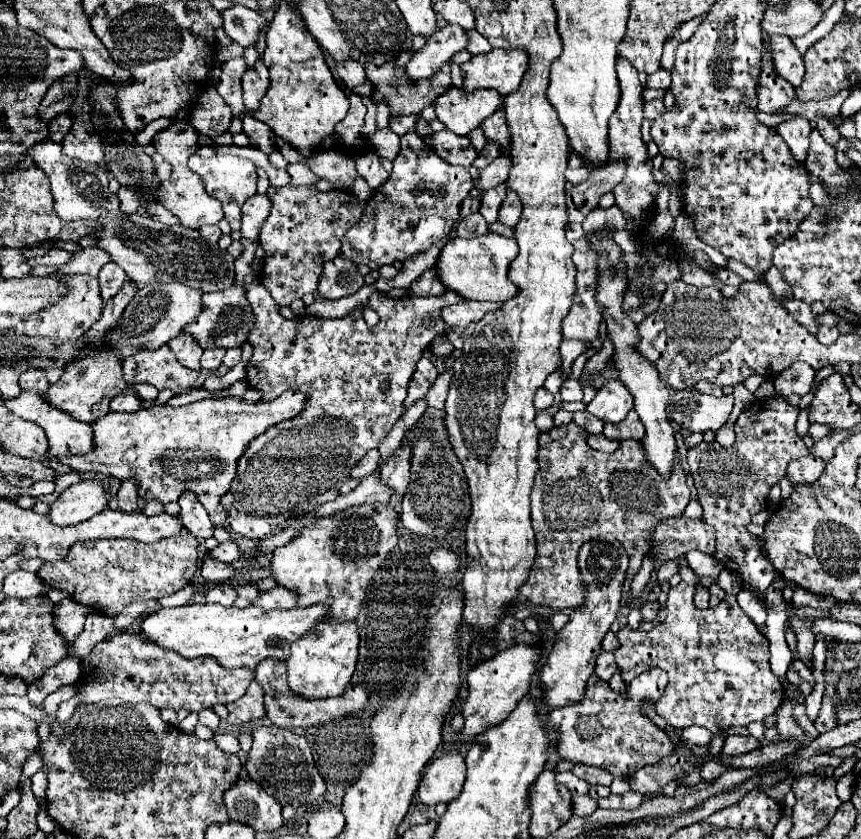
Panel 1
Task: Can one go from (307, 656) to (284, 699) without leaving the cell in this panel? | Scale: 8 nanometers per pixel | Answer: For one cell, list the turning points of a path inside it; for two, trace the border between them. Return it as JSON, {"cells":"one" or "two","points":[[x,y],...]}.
{"cells":"two","points":[[285,661],[287,683],[290,690],[294,691],[296,696],[301,696],[305,699],[326,699],[343,696],[346,688],[353,682]]}

